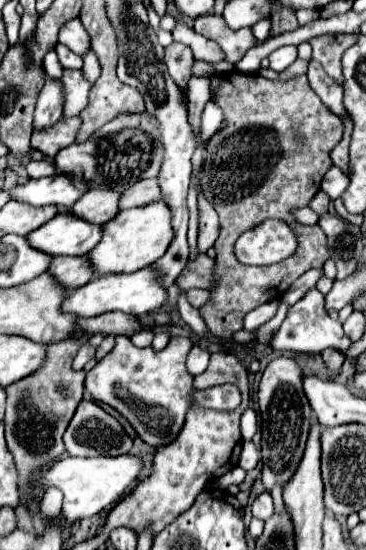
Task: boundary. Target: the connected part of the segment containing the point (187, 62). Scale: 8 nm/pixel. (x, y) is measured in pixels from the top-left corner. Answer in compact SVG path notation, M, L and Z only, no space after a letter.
M171 43L167 49L165 49L165 65L171 73L171 77L177 81L177 85L181 89L187 89L187 81L191 77L189 69L193 65L193 53L187 45L183 43Z

